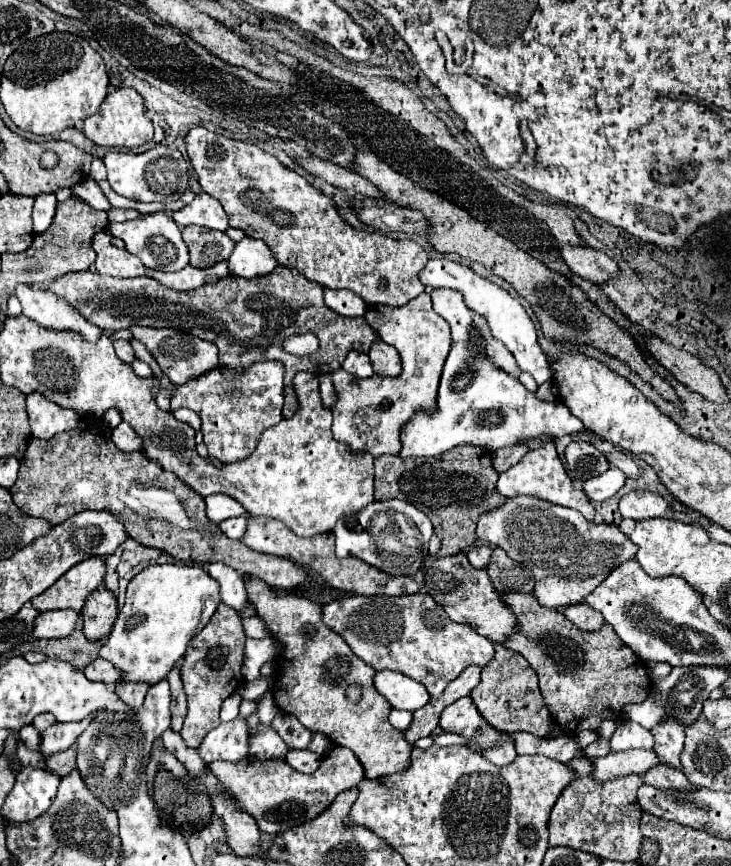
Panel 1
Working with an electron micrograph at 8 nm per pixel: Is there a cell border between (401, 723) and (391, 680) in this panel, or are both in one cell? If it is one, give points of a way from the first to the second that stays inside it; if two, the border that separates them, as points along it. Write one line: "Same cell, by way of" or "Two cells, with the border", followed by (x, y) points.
Two cells, with the border (393, 708), (412, 712)

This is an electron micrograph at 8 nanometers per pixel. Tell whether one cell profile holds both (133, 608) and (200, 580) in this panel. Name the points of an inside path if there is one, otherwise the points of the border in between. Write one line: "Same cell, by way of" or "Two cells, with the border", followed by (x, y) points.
Same cell, by way of (141, 608)

